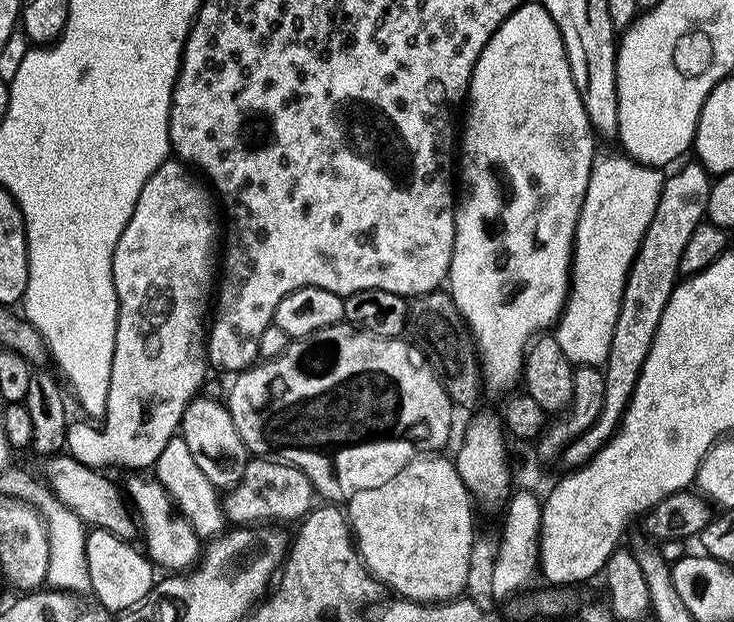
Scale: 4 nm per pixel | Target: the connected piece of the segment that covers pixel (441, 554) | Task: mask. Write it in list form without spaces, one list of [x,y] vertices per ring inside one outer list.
[[[432,452],[415,455],[396,476],[385,482],[385,484],[374,489],[360,490],[358,493],[349,497],[346,504],[346,515],[349,520],[349,527],[353,532],[356,541],[357,551],[361,556],[361,561],[367,566],[369,572],[382,583],[385,587],[390,586],[399,597],[413,600],[416,603],[445,603],[452,599],[461,597],[465,592],[464,588],[470,580],[472,570],[472,552],[474,550],[474,518],[472,507],[474,507],[468,488],[462,482],[461,475],[458,474],[455,463]]]

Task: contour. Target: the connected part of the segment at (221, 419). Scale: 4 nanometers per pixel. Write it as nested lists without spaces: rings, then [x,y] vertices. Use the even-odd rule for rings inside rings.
[[[193,398],[184,407],[180,419],[179,435],[190,446],[190,454],[198,462],[202,474],[210,478],[210,482],[218,490],[234,487],[242,478],[244,467],[248,464],[250,453],[245,448],[242,438],[238,438],[238,430],[234,427],[234,418],[230,418],[227,403],[216,400],[200,400]]]

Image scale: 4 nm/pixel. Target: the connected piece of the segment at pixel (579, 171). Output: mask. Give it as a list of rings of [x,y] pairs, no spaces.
[[[526,2],[521,8],[514,9],[486,42],[472,71],[472,80],[468,83],[466,112],[467,108],[468,117],[465,120],[463,117],[462,135],[458,140],[458,199],[456,201],[456,225],[454,226],[454,250],[448,267],[446,288],[452,301],[458,306],[462,318],[468,323],[468,330],[476,342],[483,387],[487,391],[489,388],[492,392],[505,391],[504,393],[507,393],[512,390],[507,390],[507,388],[521,383],[525,352],[528,351],[530,341],[541,330],[551,329],[559,321],[560,313],[564,311],[564,303],[568,300],[570,287],[572,241],[576,234],[576,219],[586,196],[586,186],[592,173],[592,161],[598,155],[597,137],[586,118],[582,98],[578,98],[578,90],[574,90],[574,78],[570,78],[570,62],[566,62],[562,34],[558,34],[558,26],[554,26],[554,18],[550,18],[543,3]]]

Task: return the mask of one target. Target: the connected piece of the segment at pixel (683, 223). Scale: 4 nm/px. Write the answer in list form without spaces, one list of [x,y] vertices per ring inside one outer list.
[[[681,163],[675,169],[677,172],[673,176],[665,175],[658,206],[654,210],[654,218],[650,218],[650,226],[646,226],[646,234],[632,260],[626,286],[622,290],[618,322],[614,322],[614,338],[610,338],[608,358],[602,365],[604,374],[602,410],[586,432],[579,433],[569,444],[567,441],[563,445],[558,460],[565,464],[565,469],[575,470],[583,466],[587,460],[591,460],[619,428],[620,419],[628,408],[632,391],[636,389],[642,366],[650,354],[650,346],[654,342],[658,322],[662,322],[662,310],[666,310],[666,302],[670,302],[670,294],[681,279],[682,250],[686,250],[686,242],[690,242],[690,234],[694,234],[694,226],[705,223],[706,202],[710,198],[713,177],[705,170],[703,164],[691,163]]]

